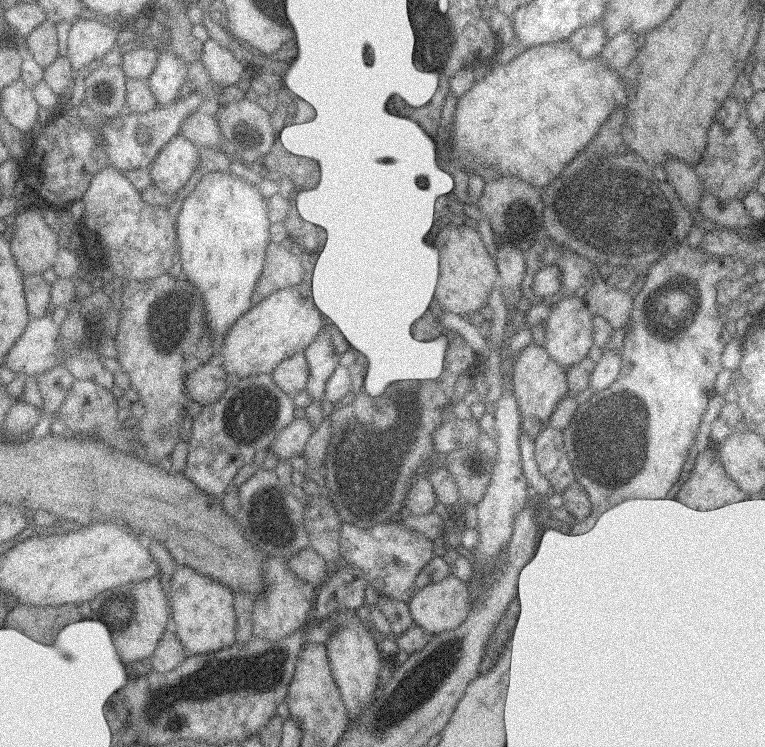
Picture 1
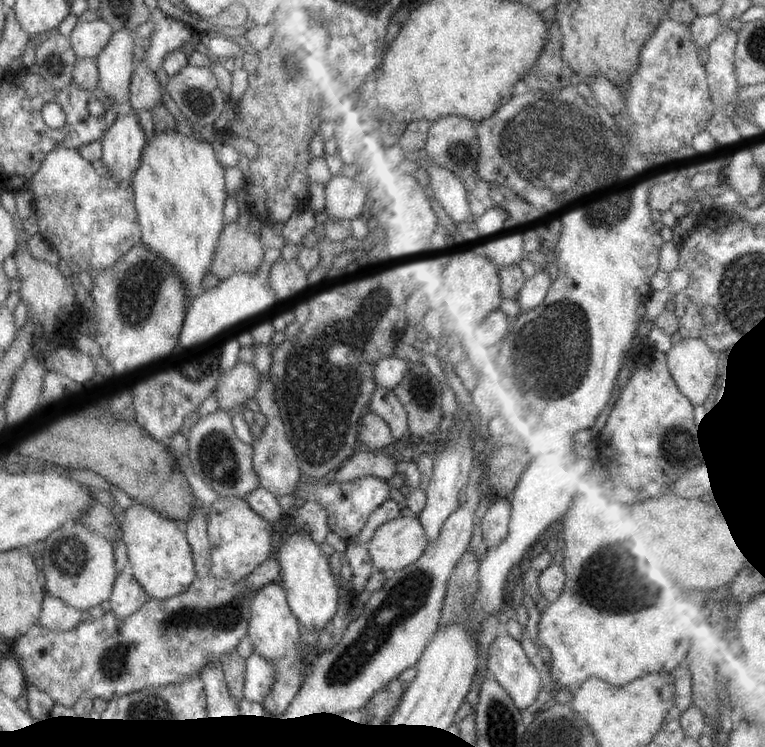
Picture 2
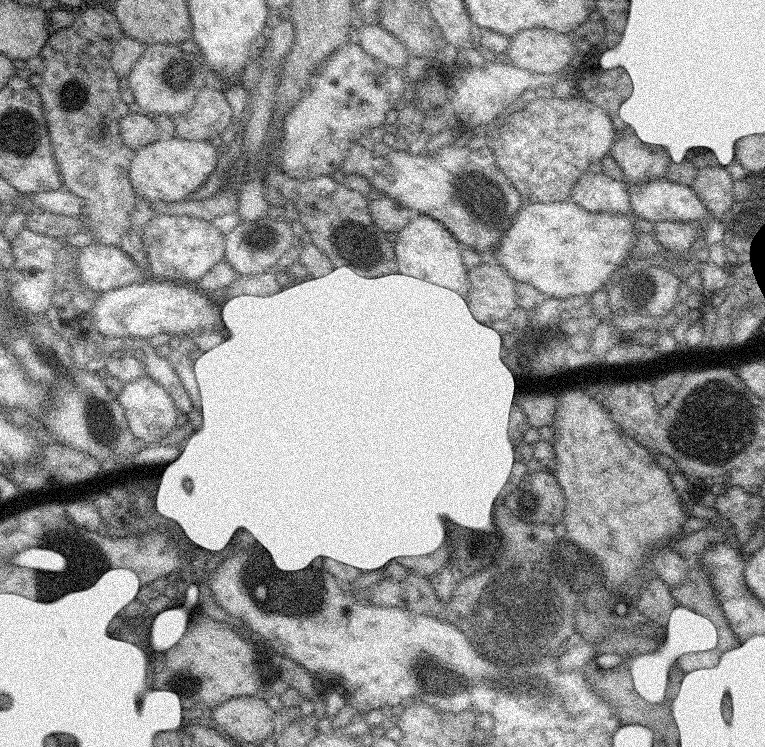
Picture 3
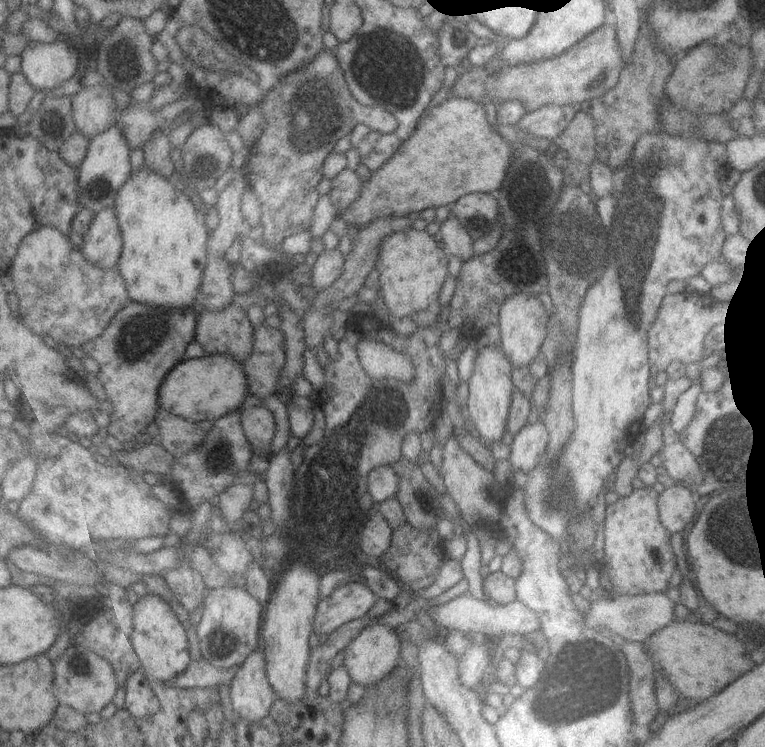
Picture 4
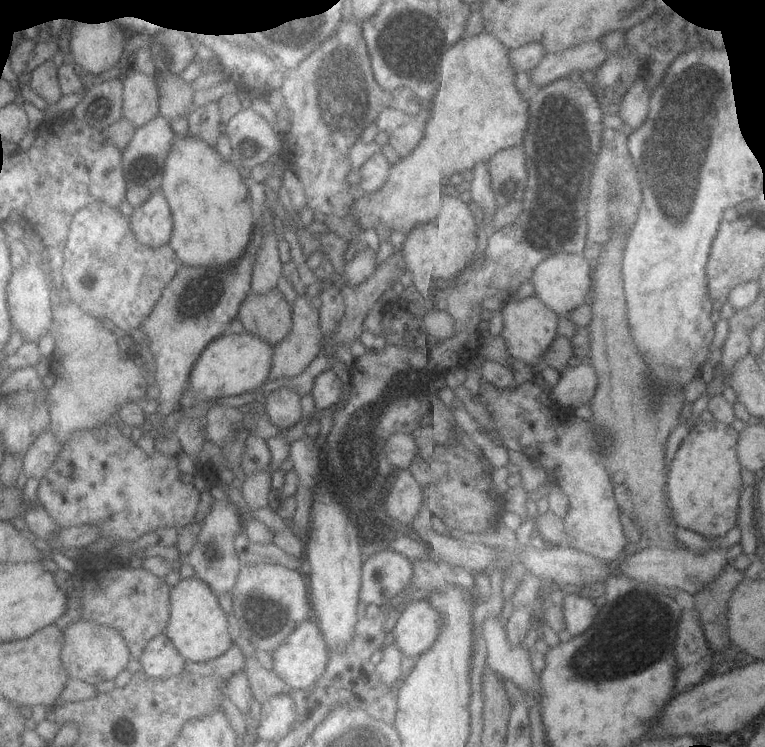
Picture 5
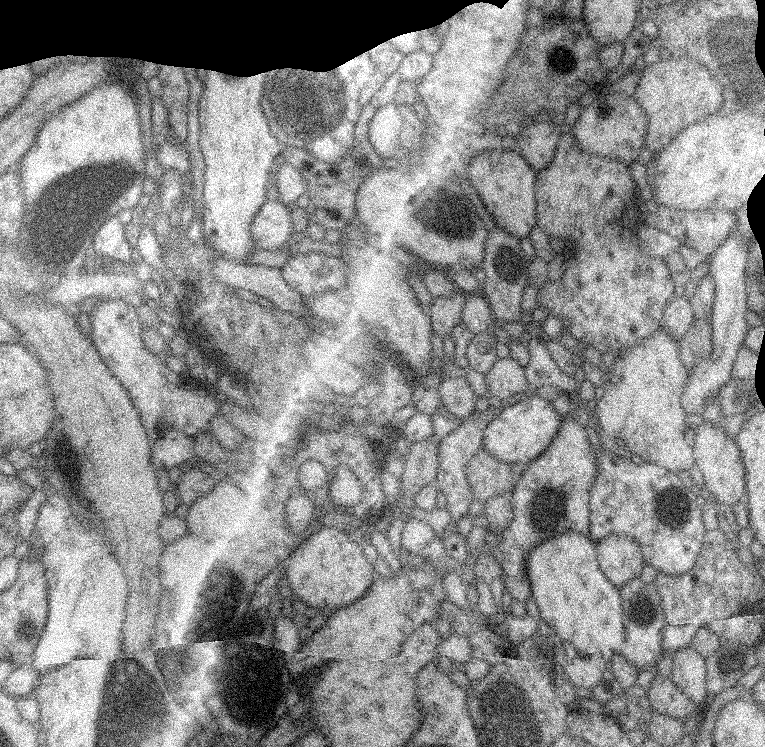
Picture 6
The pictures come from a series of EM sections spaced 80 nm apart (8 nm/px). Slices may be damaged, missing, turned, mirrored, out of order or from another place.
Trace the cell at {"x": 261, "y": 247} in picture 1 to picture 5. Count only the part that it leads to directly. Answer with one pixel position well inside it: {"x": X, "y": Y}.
{"x": 213, "y": 216}

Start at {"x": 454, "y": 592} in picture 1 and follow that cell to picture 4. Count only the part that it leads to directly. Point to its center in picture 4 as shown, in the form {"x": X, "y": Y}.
{"x": 373, "y": 653}

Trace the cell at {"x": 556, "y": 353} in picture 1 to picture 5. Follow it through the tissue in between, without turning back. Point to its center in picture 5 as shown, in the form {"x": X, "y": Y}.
{"x": 562, "y": 281}

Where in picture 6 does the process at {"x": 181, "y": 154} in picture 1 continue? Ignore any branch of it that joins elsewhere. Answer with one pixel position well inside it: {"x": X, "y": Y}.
{"x": 620, "y": 560}

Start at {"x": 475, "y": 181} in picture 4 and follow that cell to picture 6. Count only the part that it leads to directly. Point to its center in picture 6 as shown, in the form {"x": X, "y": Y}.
{"x": 364, "y": 702}

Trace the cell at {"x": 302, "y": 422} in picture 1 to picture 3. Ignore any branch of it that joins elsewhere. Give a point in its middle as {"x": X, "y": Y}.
{"x": 317, "y": 263}

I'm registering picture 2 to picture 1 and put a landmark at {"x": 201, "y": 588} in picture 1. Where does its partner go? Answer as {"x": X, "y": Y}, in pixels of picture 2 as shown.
{"x": 159, "y": 530}

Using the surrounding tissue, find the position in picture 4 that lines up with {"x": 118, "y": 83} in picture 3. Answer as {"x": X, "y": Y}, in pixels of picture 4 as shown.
{"x": 100, "y": 723}

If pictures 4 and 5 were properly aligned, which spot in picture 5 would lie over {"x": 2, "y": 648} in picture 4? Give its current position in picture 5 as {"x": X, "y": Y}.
{"x": 19, "y": 620}

